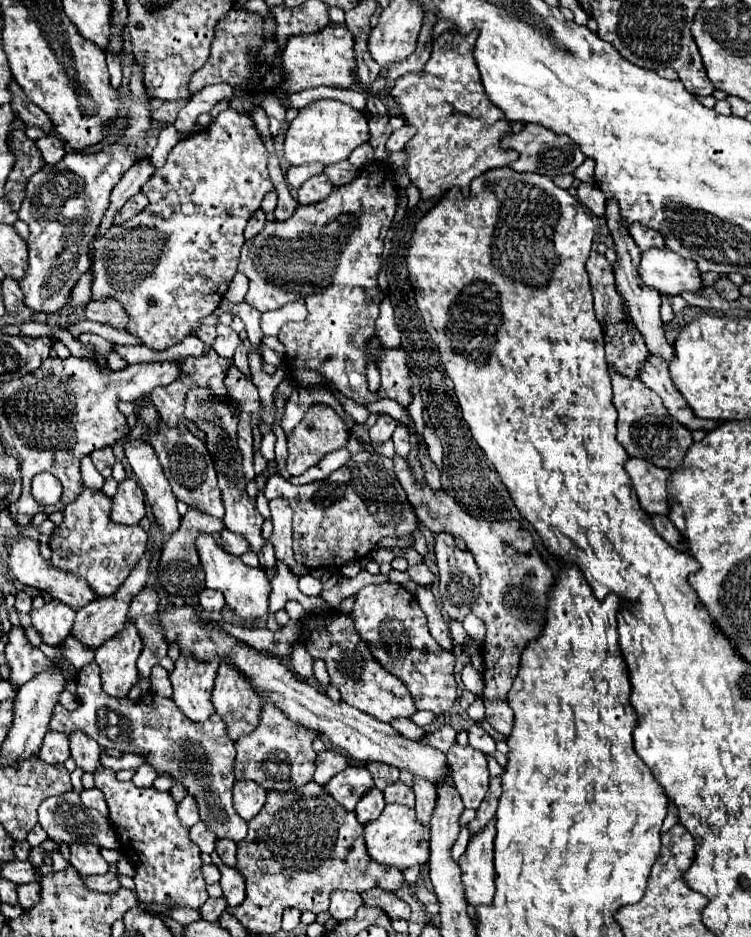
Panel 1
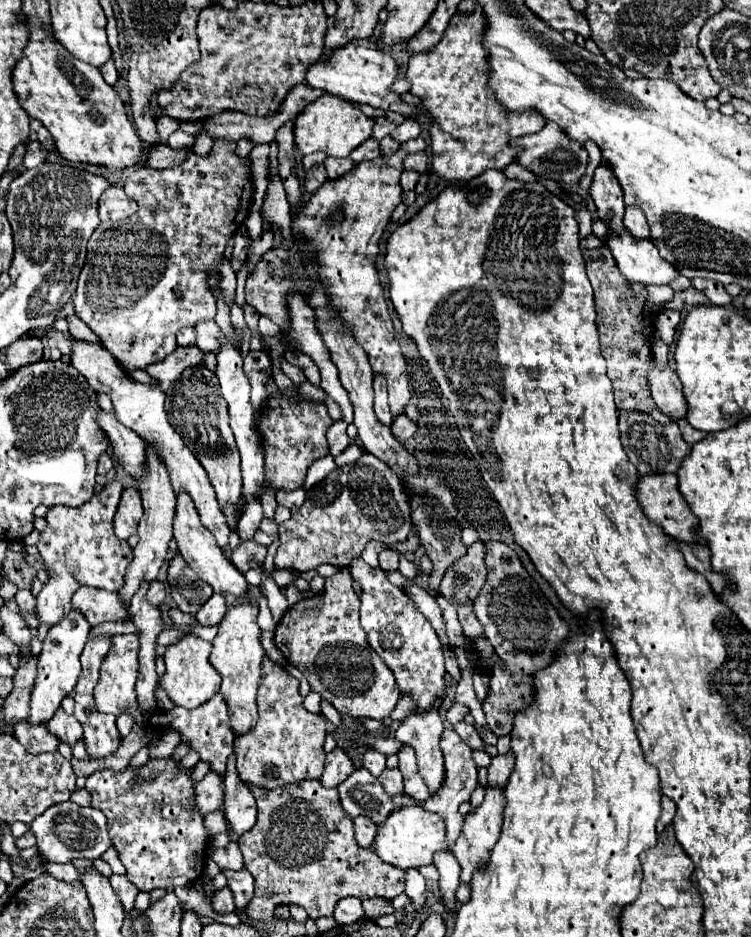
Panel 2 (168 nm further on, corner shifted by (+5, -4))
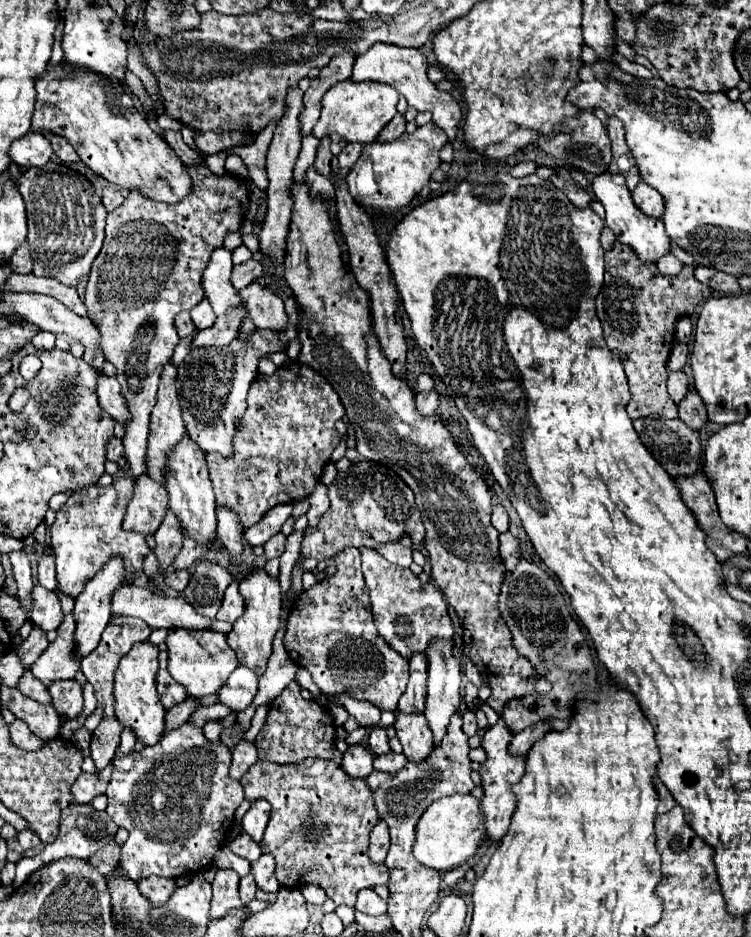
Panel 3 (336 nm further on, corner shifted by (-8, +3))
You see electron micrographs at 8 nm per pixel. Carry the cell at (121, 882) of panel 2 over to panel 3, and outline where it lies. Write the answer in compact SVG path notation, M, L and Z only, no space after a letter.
M149 876L137 882L137 888L143 896L147 896L147 900L151 900L151 904L165 904L167 896L171 896L171 892L175 890L175 882L169 878L159 878L159 876Z

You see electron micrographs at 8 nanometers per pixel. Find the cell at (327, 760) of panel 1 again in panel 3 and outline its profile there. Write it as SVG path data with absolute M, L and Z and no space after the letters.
M353 744L345 750L341 768L353 778L365 778L369 772L373 772L373 754L365 746Z

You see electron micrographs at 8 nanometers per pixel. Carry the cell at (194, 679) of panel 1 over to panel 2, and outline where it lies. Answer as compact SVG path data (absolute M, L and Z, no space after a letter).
M186 635L178 643L166 647L164 653L166 673L160 677L160 685L176 705L184 709L194 709L206 703L218 691L222 677L218 675L218 671L214 671L214 667L208 661L210 651L212 651L212 643L194 635Z

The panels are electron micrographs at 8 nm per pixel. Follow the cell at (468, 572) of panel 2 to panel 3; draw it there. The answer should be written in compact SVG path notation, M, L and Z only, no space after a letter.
M505 532L499 536L499 556L501 556L503 564L507 564L507 558L521 558L519 540L513 534Z

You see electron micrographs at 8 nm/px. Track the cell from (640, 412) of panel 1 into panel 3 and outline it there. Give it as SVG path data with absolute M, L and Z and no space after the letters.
M647 416L647 418L637 418L635 420L635 430L645 444L645 448L651 452L651 456L661 462L665 472L671 478L677 476L691 476L701 468L701 434L699 430L689 428L683 420L675 418L661 418L661 416Z

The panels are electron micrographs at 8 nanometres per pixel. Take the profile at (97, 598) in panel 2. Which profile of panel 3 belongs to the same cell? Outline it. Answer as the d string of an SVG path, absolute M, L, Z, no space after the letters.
M123 584L113 592L113 596L111 596L111 612L141 618L153 630L155 628L175 628L175 626L177 628L187 628L187 630L209 630L209 626L211 626L211 620L205 618L205 616L199 616L183 596L179 596L179 598L157 596L151 590L139 588L139 586L133 586L133 584Z

